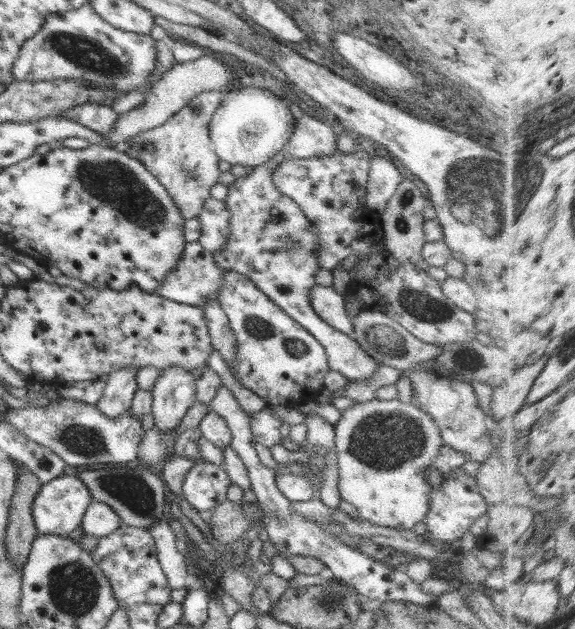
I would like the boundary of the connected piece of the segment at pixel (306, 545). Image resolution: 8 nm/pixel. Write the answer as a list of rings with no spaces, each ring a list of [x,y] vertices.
[[[224,385],[218,389],[216,396],[210,401],[209,410],[215,411],[226,420],[230,428],[232,439],[229,446],[236,452],[248,471],[251,490],[256,494],[259,506],[263,511],[263,529],[268,533],[268,539],[276,548],[276,555],[268,559],[272,571],[291,580],[297,573],[291,564],[289,557],[293,555],[310,556],[319,559],[325,567],[334,574],[336,580],[345,582],[353,587],[359,594],[369,599],[382,602],[408,601],[416,605],[436,605],[438,597],[426,593],[420,588],[420,584],[412,581],[404,569],[396,569],[364,555],[350,546],[339,542],[331,534],[326,533],[315,521],[302,517],[302,514],[293,511],[291,501],[278,489],[275,480],[275,471],[265,467],[258,458],[257,451],[253,446],[253,433],[248,414],[240,407],[234,395]]]

